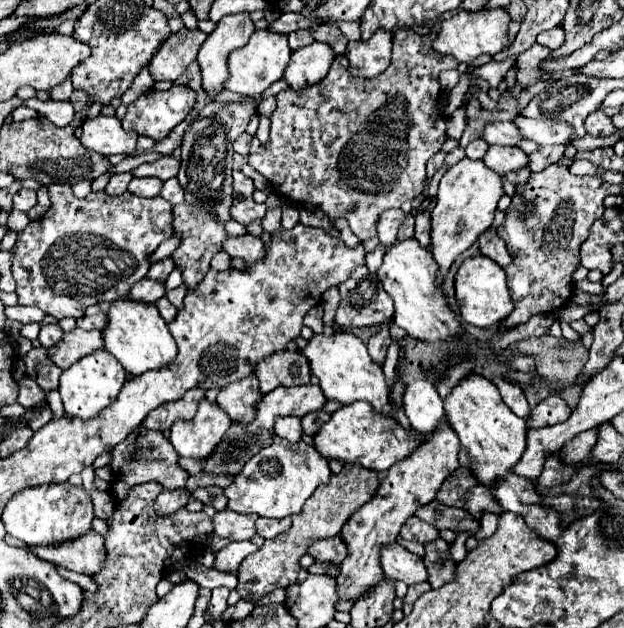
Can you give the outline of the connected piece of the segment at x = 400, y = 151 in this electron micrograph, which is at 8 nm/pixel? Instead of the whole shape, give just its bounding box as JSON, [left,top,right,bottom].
[249,27,459,241]

